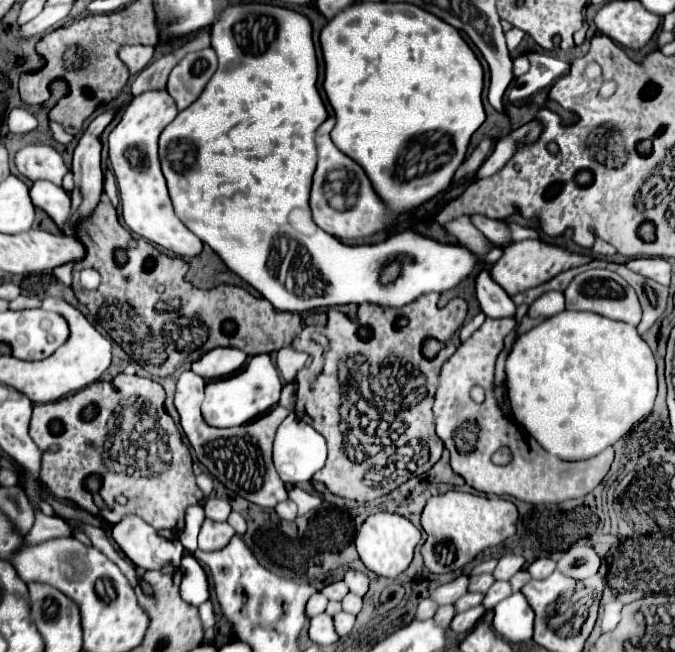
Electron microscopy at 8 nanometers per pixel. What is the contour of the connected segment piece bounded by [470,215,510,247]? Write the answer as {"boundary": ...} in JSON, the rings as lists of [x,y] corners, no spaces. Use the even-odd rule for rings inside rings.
{"boundary":[[[472,215],[470,221],[474,223],[474,227],[478,231],[482,231],[490,241],[496,241],[498,245],[506,247],[510,243],[510,231],[506,231],[506,225],[502,223],[502,220],[493,220],[488,217],[482,217],[482,215]]]}

